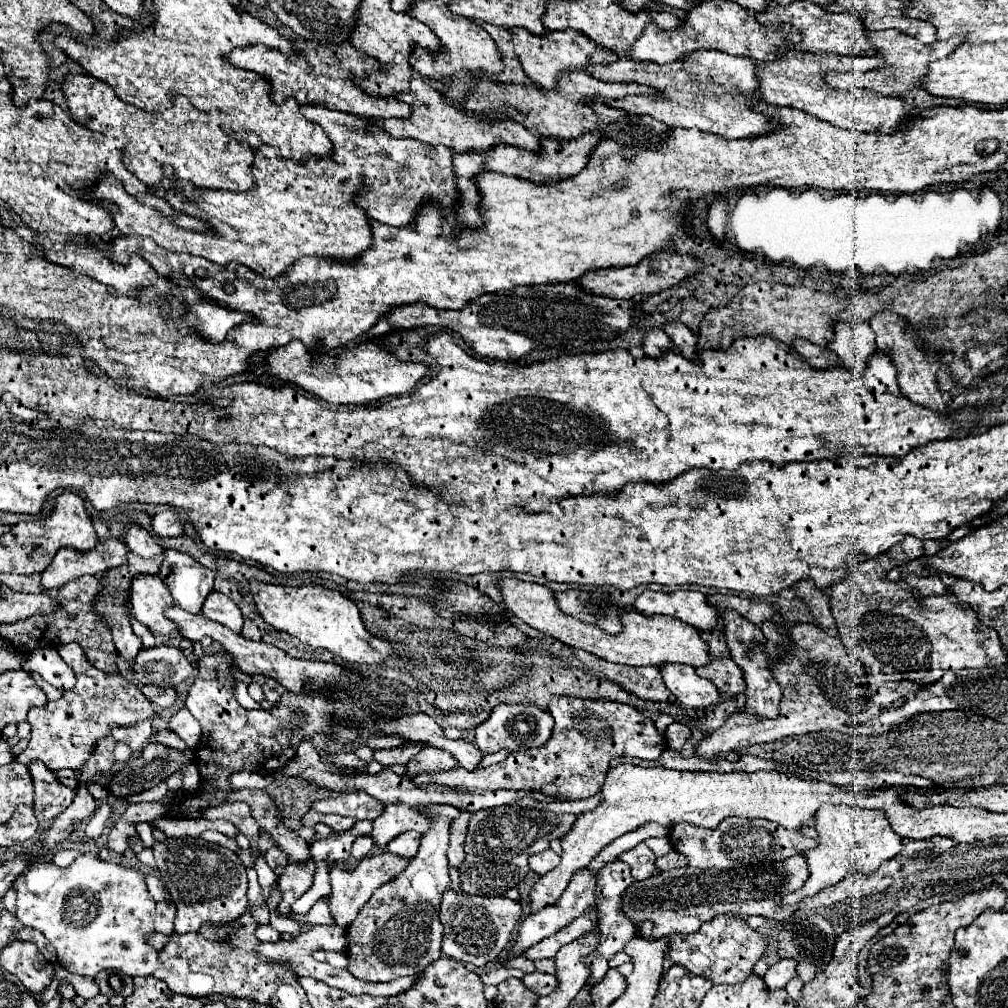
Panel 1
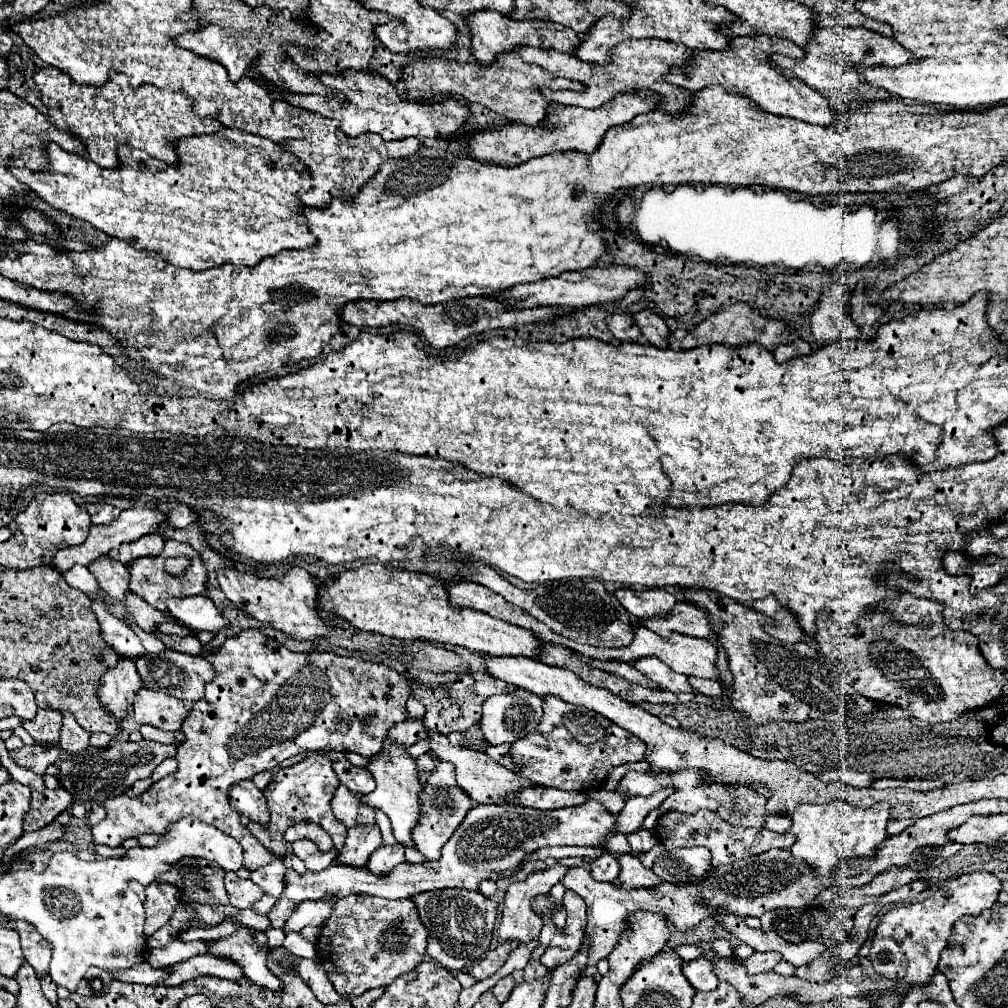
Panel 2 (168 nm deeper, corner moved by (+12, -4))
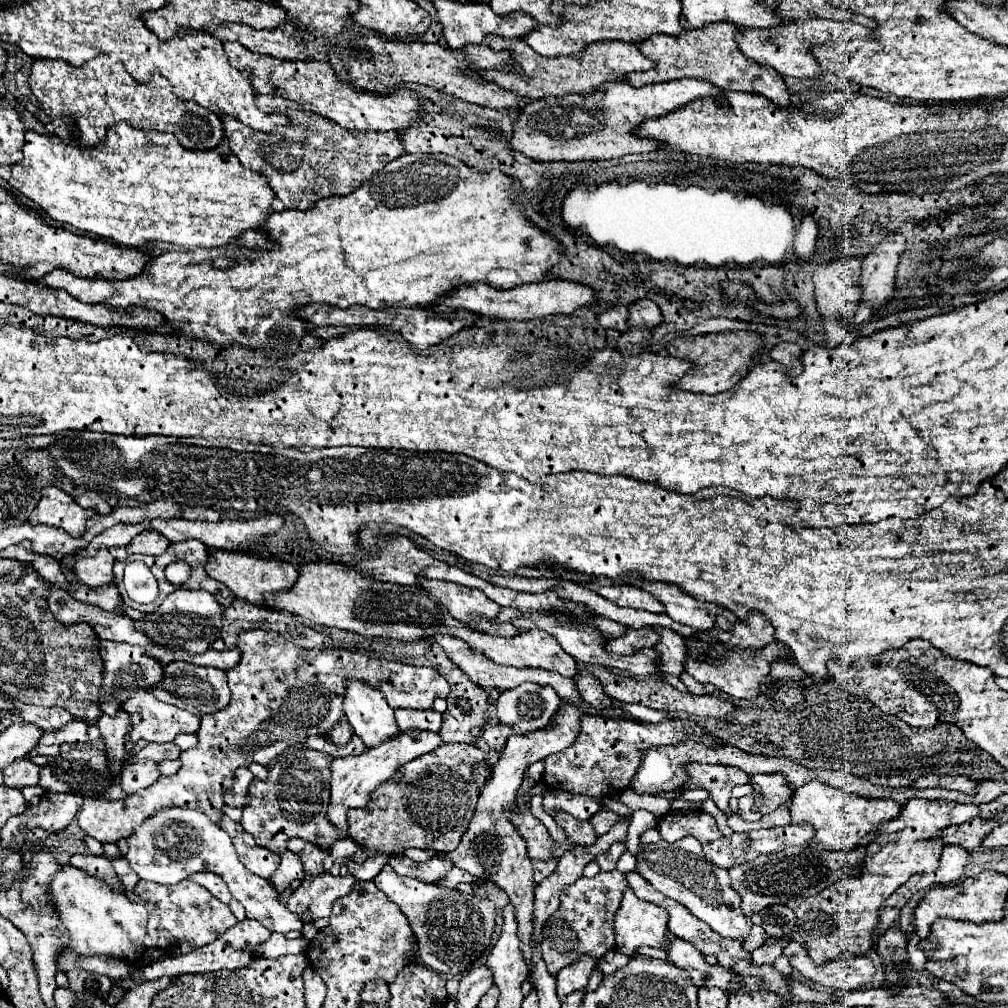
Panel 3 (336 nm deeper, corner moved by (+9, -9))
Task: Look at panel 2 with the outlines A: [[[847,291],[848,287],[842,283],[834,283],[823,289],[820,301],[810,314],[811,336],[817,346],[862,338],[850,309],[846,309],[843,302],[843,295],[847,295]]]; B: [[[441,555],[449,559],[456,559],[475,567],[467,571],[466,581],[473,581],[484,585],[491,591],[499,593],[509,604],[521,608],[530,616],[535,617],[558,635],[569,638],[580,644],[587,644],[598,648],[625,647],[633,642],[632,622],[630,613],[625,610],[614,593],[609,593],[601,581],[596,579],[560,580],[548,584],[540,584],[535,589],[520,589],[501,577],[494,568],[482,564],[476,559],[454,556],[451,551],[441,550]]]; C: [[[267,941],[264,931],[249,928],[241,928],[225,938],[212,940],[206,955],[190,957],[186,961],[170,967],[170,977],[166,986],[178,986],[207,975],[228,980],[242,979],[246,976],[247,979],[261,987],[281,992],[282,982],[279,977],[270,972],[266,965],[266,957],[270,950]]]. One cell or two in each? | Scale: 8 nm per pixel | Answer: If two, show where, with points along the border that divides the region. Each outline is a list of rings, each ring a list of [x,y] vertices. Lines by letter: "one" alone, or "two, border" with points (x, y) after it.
A: one
B: one
C: two, border (208, 952), (210, 951), (215, 955), (234, 960), (242, 968), (244, 975)

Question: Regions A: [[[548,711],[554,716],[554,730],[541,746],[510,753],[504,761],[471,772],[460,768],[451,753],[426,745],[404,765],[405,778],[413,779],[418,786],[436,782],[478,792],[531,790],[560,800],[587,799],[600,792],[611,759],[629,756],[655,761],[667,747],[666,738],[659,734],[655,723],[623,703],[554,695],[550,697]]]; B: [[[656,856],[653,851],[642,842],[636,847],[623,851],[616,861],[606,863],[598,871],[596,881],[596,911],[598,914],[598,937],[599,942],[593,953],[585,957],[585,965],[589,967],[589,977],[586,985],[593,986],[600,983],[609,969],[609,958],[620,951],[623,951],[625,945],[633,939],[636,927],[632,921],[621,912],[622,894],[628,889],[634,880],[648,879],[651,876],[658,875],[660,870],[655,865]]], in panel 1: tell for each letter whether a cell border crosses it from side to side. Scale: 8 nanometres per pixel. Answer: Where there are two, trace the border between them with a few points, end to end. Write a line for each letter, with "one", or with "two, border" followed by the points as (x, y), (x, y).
A: two, border (459, 767), (441, 772), (424, 772), (412, 778)
B: two, border (618, 859), (628, 866), (633, 880)

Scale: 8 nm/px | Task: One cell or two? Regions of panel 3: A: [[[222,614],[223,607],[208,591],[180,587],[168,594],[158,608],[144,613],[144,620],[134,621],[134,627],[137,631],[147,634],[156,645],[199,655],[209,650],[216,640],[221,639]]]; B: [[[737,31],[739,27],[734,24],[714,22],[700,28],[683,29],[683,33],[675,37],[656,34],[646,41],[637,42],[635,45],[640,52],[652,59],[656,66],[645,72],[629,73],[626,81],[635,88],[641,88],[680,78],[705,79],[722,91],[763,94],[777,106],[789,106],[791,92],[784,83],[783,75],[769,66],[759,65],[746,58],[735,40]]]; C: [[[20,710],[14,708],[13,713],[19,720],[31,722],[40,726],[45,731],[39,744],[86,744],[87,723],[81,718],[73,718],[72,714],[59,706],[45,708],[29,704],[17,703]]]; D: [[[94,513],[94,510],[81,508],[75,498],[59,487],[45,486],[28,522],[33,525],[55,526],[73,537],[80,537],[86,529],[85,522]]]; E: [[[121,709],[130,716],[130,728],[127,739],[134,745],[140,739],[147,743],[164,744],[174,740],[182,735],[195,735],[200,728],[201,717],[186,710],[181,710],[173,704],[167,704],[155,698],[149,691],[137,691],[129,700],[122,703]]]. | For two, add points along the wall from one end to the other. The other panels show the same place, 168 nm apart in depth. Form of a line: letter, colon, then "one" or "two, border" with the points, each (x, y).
A: one
B: one
C: two, border (73, 718), (61, 728), (45, 732)
D: one
E: one

